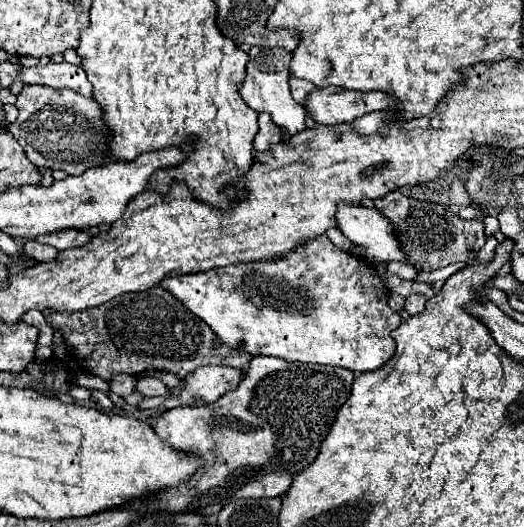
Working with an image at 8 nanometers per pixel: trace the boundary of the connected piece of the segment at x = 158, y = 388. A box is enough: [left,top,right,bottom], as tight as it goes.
[137,377,169,397]

